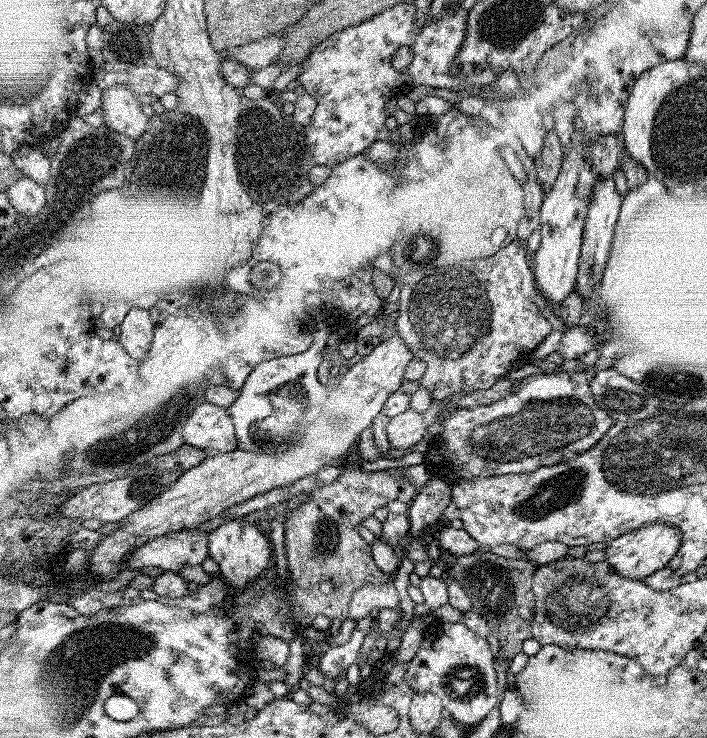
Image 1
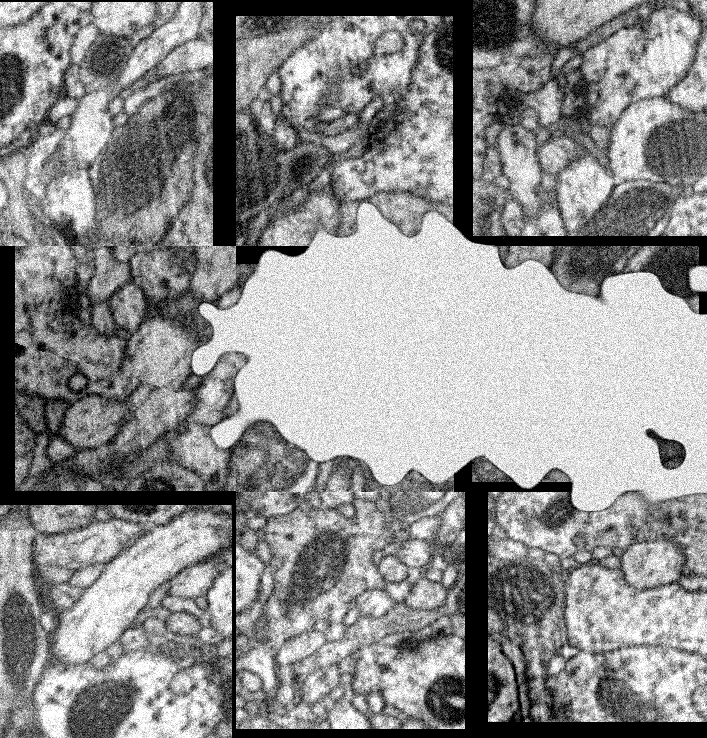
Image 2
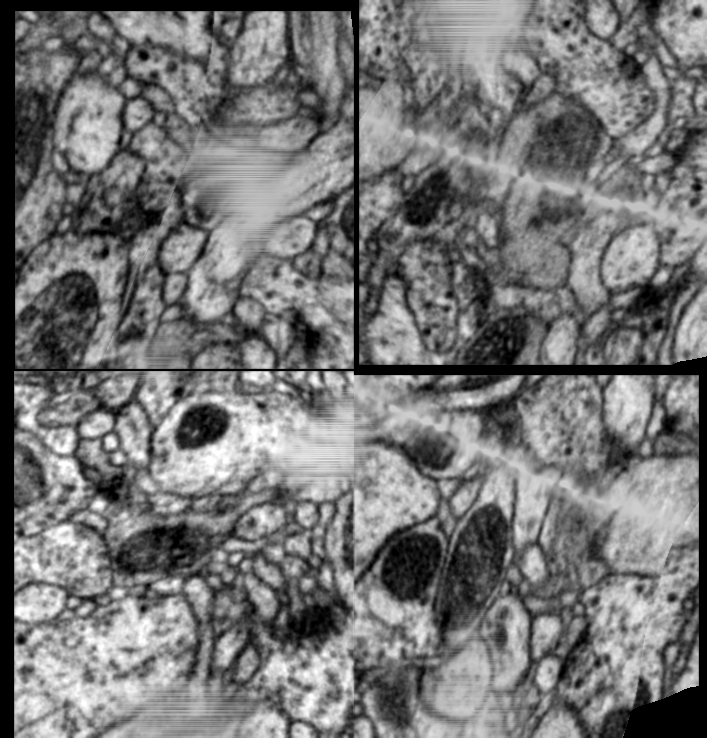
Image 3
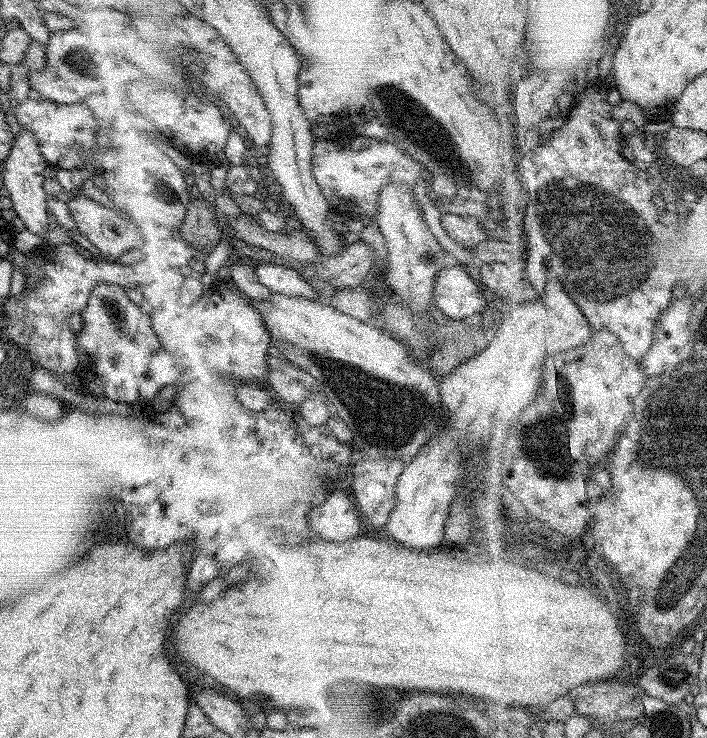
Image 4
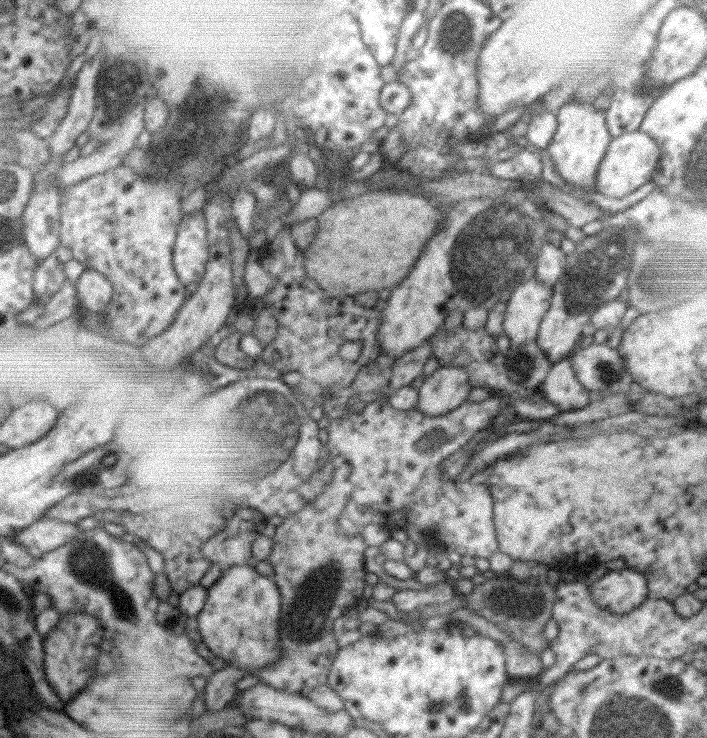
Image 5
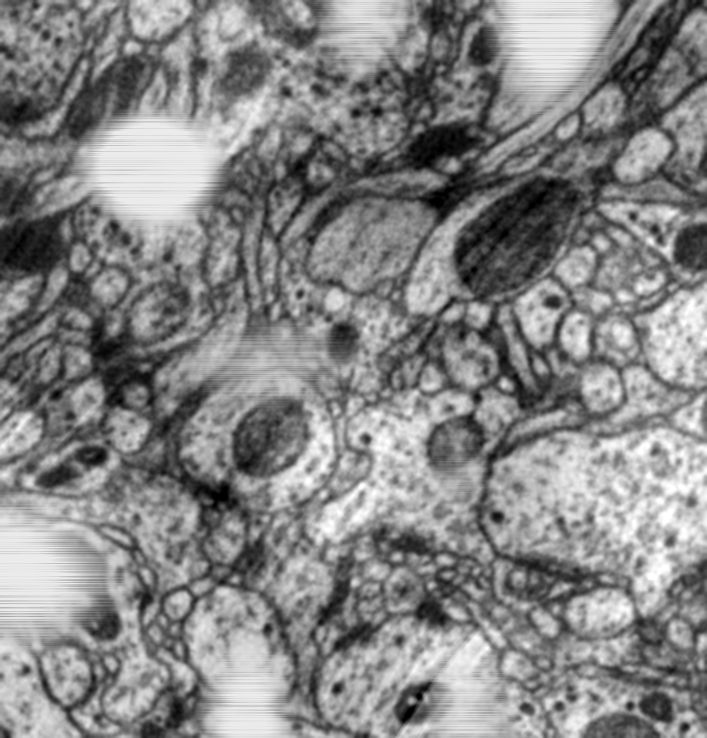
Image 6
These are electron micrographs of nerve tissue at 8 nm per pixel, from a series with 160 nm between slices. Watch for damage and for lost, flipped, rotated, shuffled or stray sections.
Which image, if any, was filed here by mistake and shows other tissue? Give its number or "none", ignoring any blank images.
4

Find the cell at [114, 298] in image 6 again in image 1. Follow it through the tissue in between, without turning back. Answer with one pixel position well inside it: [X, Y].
[137, 331]

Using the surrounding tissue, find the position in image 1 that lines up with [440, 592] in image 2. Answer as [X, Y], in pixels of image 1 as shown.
[432, 578]

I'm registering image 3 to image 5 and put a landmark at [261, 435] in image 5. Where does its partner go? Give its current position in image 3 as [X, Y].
[53, 333]

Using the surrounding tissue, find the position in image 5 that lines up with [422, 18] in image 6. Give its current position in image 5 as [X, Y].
[395, 0]

